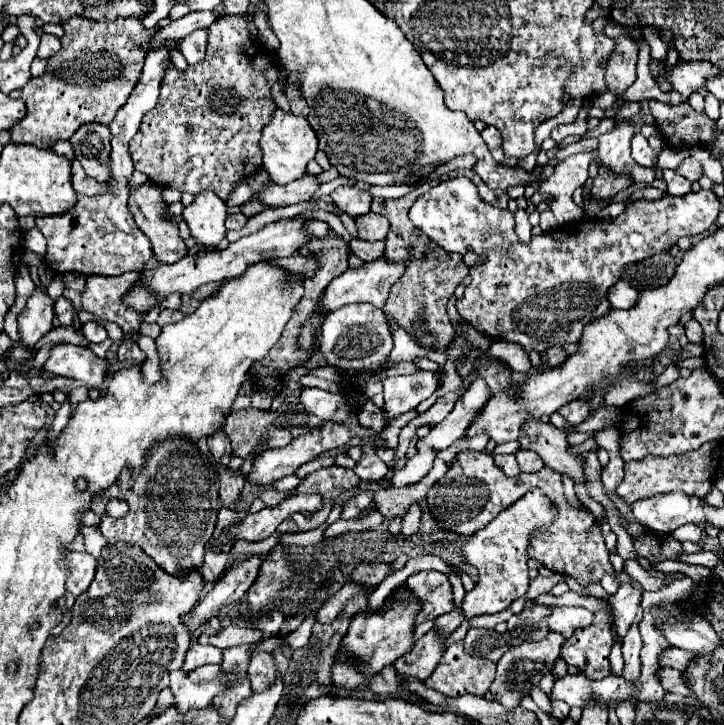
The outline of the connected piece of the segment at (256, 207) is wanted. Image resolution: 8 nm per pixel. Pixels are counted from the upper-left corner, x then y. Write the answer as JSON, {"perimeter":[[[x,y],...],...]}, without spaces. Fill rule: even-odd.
{"perimeter":[[[259,196],[249,198],[249,200],[241,206],[241,214],[243,214],[243,216],[247,216],[247,218],[251,218],[251,216],[255,216],[255,214],[263,212],[263,210],[265,210],[265,204],[261,202],[261,198],[259,198]]]}

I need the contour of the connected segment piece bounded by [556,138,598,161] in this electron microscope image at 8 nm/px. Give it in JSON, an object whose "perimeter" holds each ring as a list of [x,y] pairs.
{"perimeter":[[[592,138],[590,140],[583,139],[560,149],[556,154],[556,158],[559,161],[563,161],[568,156],[581,152],[594,151],[597,149],[597,147],[598,147],[598,140],[596,138]]]}

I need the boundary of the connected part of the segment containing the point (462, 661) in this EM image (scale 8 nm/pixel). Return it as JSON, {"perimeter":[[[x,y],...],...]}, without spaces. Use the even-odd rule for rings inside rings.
{"perimeter":[[[463,641],[453,643],[444,653],[441,662],[424,682],[443,696],[475,694],[485,696],[497,666],[491,660],[471,658],[464,650]]]}

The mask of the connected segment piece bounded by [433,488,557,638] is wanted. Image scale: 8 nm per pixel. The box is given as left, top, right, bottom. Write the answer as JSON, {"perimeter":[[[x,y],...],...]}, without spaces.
{"perimeter":[[[529,490],[521,500],[505,508],[489,526],[483,530],[475,532],[463,546],[461,554],[463,560],[479,570],[479,584],[465,594],[461,610],[455,608],[453,612],[439,616],[435,620],[433,630],[441,636],[447,638],[463,618],[473,618],[479,614],[495,614],[511,606],[513,600],[521,598],[527,594],[529,588],[529,568],[527,568],[527,546],[531,540],[531,532],[535,526],[549,526],[557,518],[557,508],[551,508],[551,504],[545,500],[541,490]]]}

